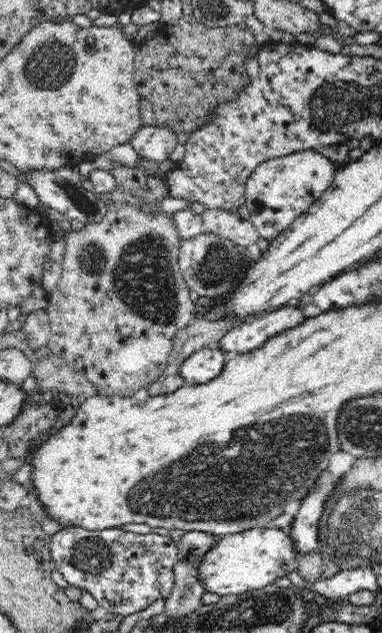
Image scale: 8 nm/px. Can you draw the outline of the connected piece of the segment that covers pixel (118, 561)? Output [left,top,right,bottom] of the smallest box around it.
[50,527,178,616]

